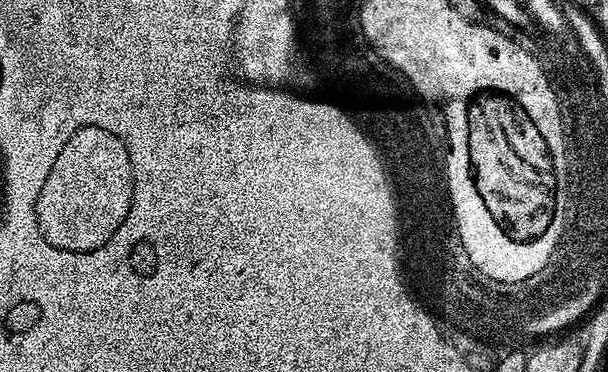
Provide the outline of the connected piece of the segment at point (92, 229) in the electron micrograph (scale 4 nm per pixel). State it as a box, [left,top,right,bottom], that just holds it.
[31,123,139,255]

